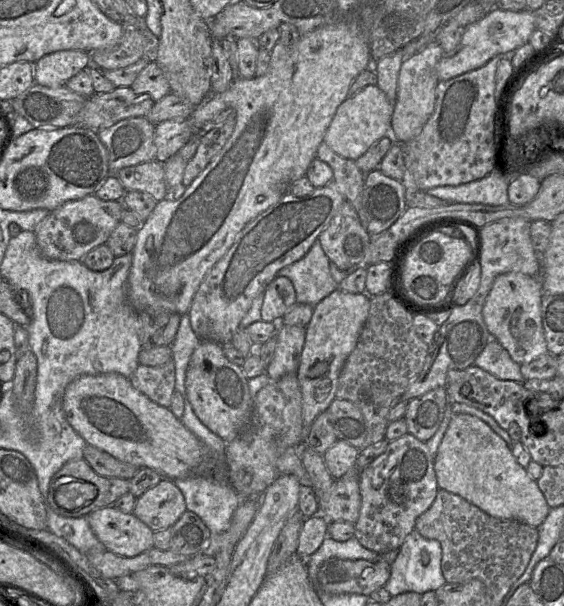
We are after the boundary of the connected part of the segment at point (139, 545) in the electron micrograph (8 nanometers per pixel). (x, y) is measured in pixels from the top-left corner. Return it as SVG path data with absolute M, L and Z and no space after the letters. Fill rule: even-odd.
M107 506L87 518L103 547L117 555L134 557L154 547L154 531L133 513Z

